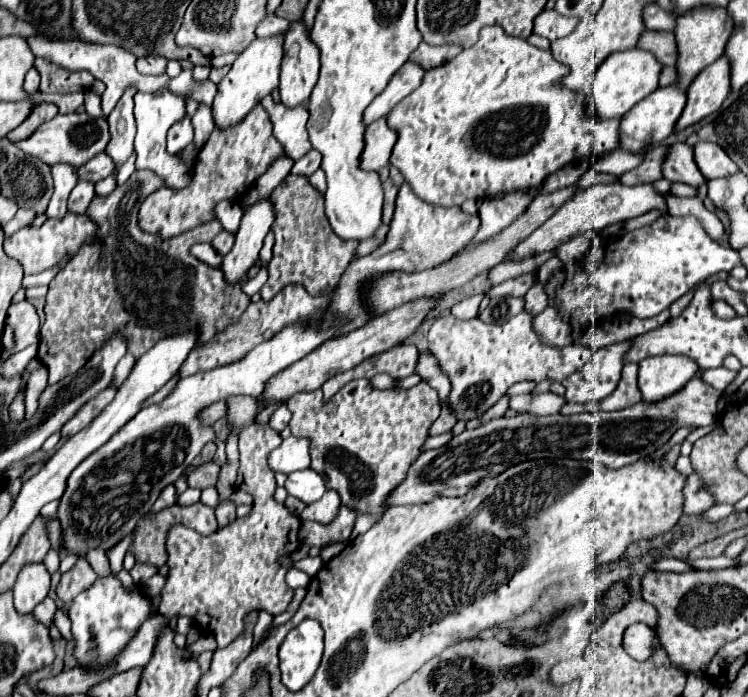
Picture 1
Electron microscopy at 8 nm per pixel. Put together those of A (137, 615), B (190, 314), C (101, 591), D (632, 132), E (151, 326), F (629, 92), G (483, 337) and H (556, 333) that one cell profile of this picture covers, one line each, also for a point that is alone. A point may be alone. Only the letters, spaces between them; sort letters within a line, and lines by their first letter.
A C
B E
D
F
G
H

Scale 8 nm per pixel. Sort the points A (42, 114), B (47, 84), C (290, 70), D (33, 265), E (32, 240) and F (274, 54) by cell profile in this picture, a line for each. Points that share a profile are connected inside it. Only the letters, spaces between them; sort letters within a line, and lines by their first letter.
A
B
C
D E
F

